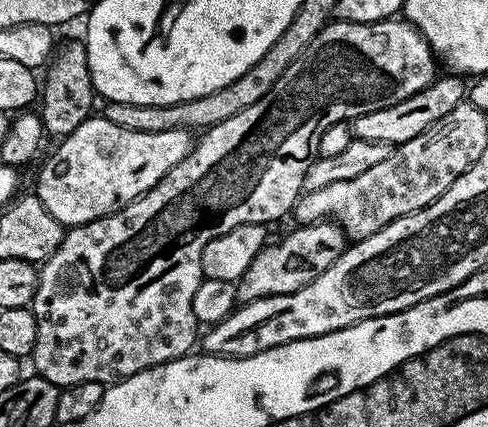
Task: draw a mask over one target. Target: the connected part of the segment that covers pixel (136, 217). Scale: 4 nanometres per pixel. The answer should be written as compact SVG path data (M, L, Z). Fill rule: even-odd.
M395 17L388 21L380 21L376 25L356 25L355 23L340 23L331 21L284 69L284 77L268 89L267 95L260 97L256 105L251 105L249 109L244 109L244 113L236 113L236 117L228 117L228 121L220 121L220 125L205 128L202 135L197 136L196 142L191 146L187 155L176 164L171 171L166 174L161 181L152 189L148 189L140 198L133 199L126 207L119 211L113 211L111 215L100 217L91 223L85 223L79 227L71 227L63 234L62 244L48 257L45 263L41 264L38 272L38 288L34 294L32 310L36 317L36 345L32 362L33 370L41 375L43 379L52 381L52 385L57 387L71 387L81 383L100 383L109 385L121 383L123 379L132 377L144 369L152 369L161 363L167 363L173 359L179 359L182 355L189 355L195 350L200 339L200 324L197 317L192 313L192 297L196 297L196 289L202 284L202 270L200 269L200 253L204 253L204 245L212 241L220 233L228 233L228 229L236 229L236 225L245 223L264 223L273 225L277 219L289 216L294 210L298 196L303 194L302 185L304 183L304 173L308 173L312 157L318 155L320 137L324 129L328 129L337 123L345 123L360 118L364 113L372 113L376 109L385 107L395 107L400 101L412 97L416 93L433 83L436 78L434 72L436 56L430 49L430 43L423 37L409 21L403 21Z

